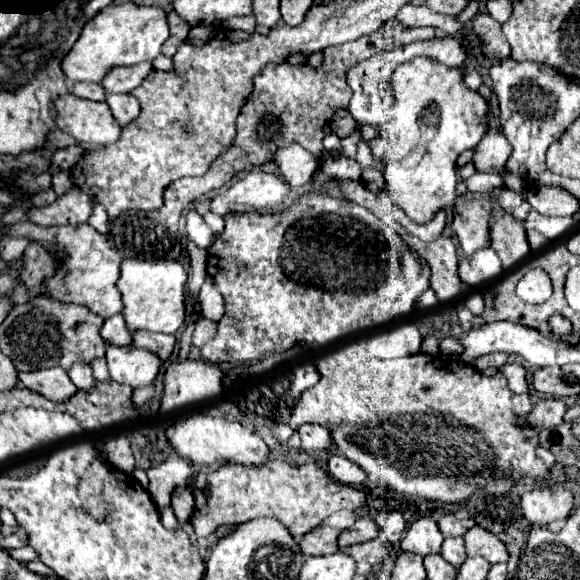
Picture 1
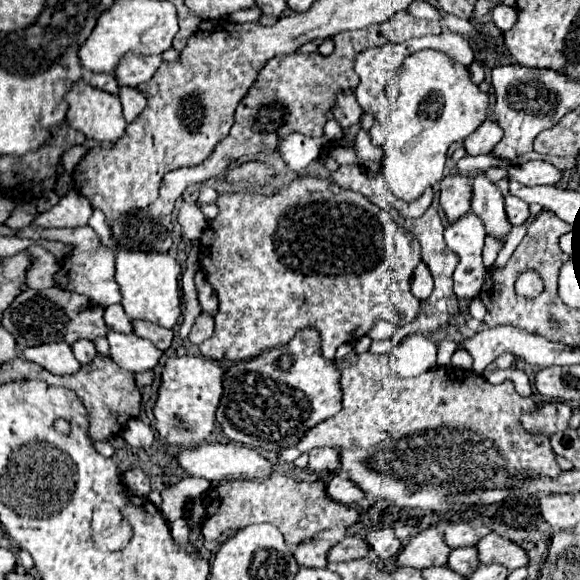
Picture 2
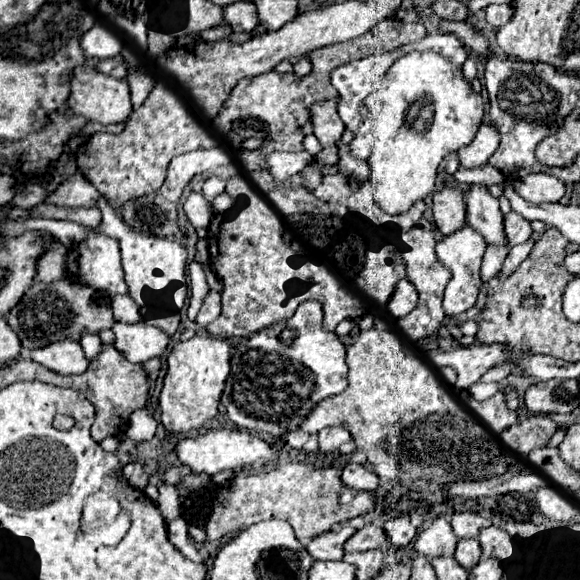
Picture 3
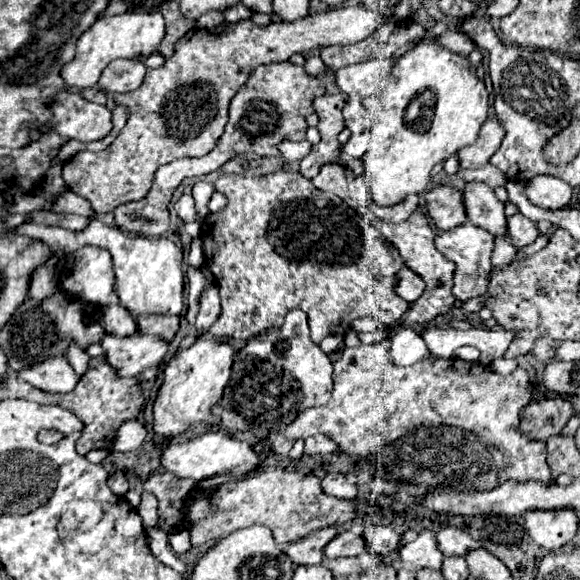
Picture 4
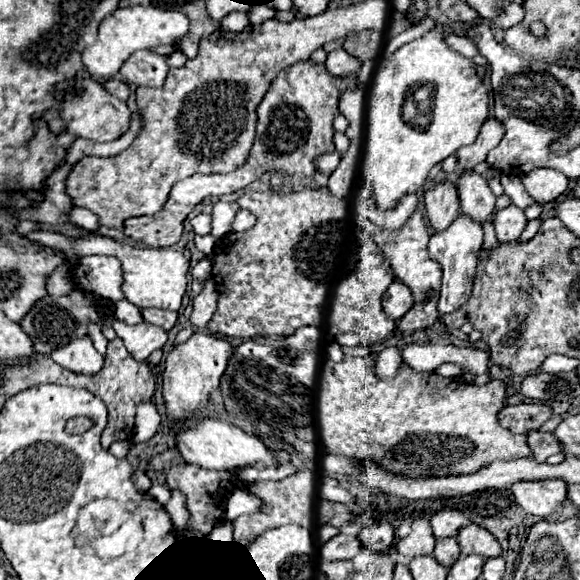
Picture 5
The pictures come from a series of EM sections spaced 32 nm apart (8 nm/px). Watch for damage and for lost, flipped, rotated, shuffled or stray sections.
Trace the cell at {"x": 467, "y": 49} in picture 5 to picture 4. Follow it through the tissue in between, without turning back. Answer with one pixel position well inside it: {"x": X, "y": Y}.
{"x": 456, "y": 41}

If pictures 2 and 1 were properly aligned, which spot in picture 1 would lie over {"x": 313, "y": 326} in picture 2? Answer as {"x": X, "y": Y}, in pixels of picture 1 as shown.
{"x": 308, "y": 338}

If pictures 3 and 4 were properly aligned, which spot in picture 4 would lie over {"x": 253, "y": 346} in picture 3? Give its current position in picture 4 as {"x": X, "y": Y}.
{"x": 251, "y": 353}

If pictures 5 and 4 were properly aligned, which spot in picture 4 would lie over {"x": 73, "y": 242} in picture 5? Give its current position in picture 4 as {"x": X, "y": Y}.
{"x": 68, "y": 233}

